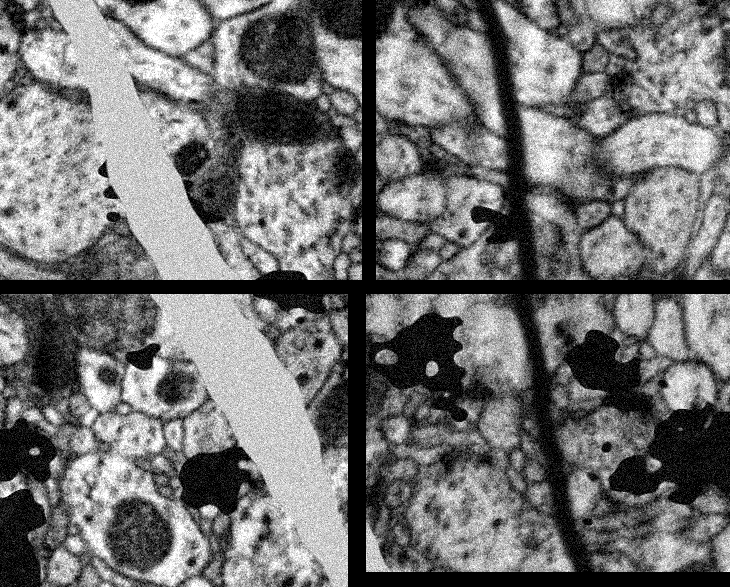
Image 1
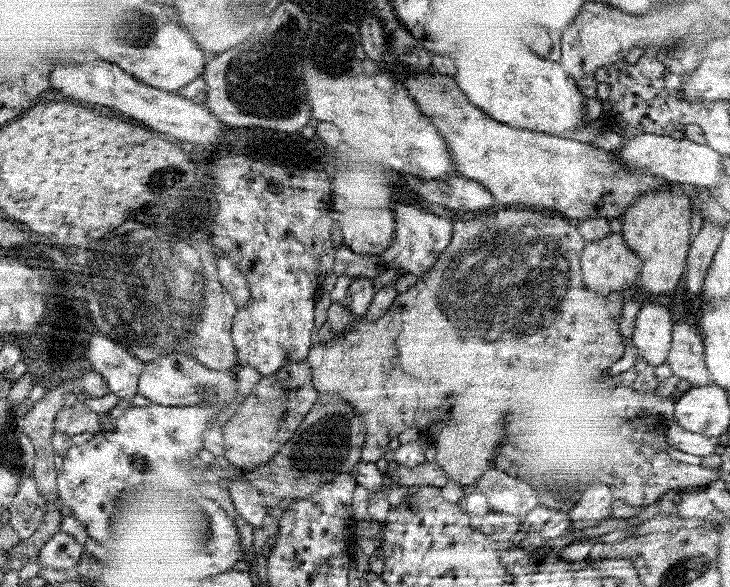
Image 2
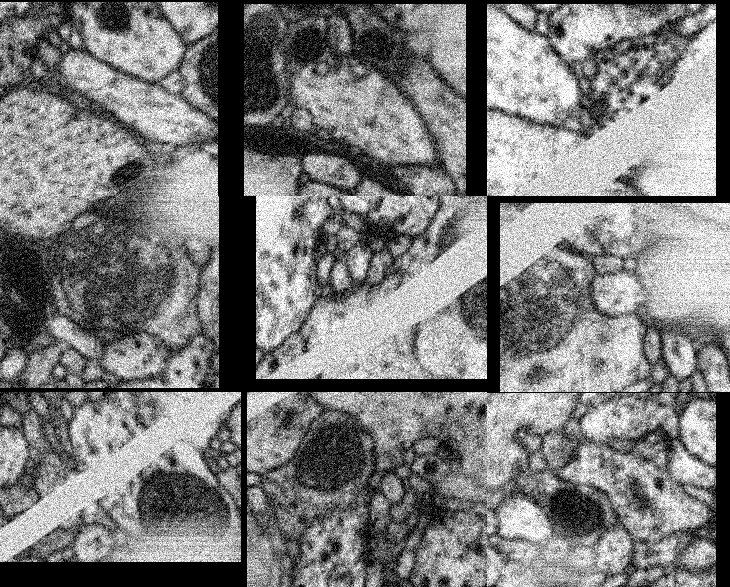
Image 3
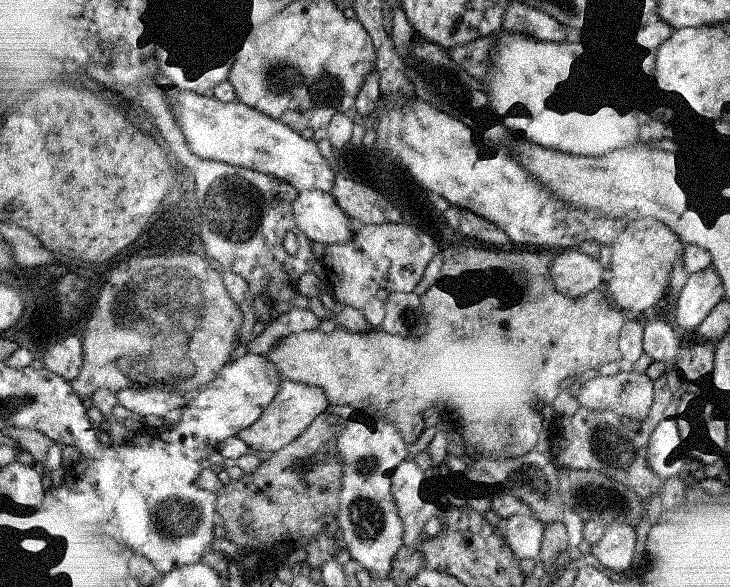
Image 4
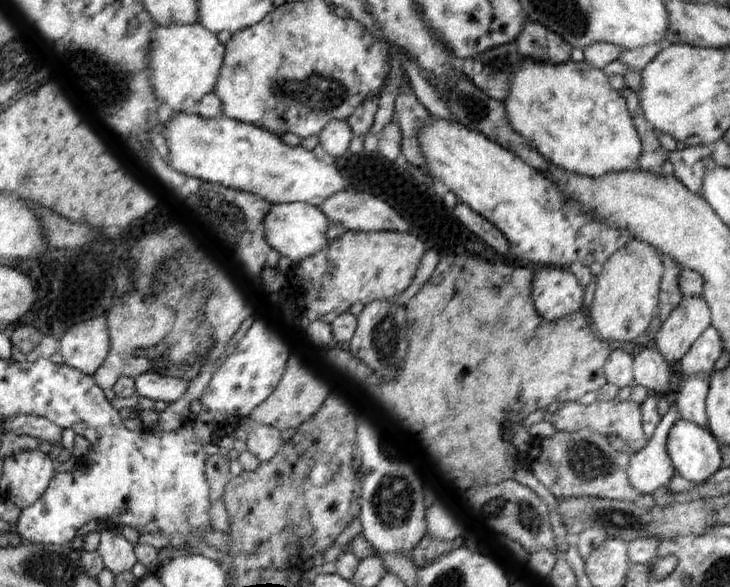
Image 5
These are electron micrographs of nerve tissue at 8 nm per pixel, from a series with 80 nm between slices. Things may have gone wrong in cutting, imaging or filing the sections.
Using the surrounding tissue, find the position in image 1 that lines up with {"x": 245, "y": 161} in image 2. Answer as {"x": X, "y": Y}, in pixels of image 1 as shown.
{"x": 261, "y": 137}

